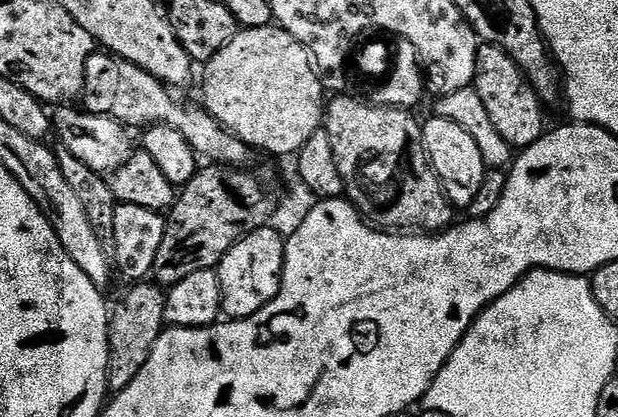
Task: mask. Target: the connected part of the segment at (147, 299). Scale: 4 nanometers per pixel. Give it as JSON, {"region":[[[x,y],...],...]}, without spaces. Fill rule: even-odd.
{"region":[[[144,281],[132,284],[129,289],[119,305],[114,306],[109,321],[108,390],[115,395],[142,370],[165,327],[164,288],[154,282]]]}

